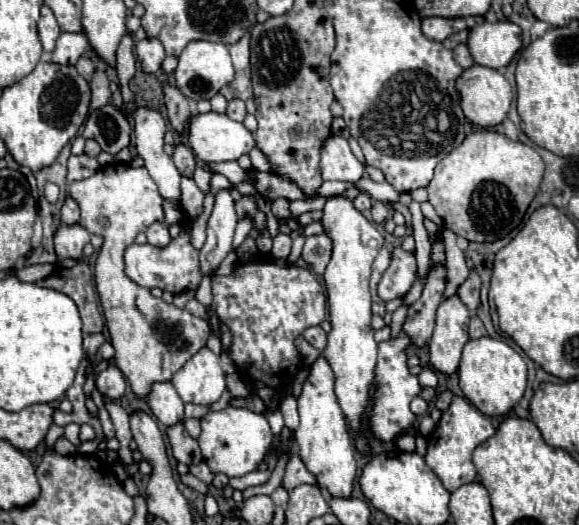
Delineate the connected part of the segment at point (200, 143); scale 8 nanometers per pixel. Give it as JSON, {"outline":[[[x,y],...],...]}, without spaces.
{"outline":[[[194,113],[188,125],[188,147],[204,163],[236,161],[254,147],[252,133],[220,113]]]}

